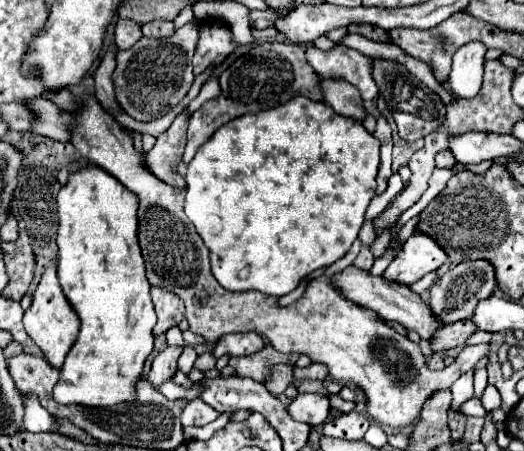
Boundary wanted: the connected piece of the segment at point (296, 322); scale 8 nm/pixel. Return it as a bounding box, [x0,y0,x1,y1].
[70,94,488,430]

